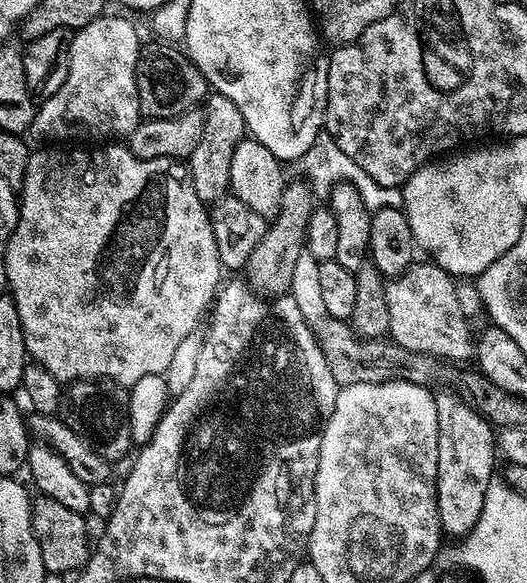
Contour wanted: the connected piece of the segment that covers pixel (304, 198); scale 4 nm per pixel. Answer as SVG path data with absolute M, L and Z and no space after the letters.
M295 180L292 184L291 181L284 183L279 212L270 217L261 242L257 242L257 250L249 254L246 273L251 274L252 283L257 287L259 294L265 298L278 298L290 293L293 266L297 266L297 258L305 254L309 218L317 207L317 197L310 183L300 180Z

